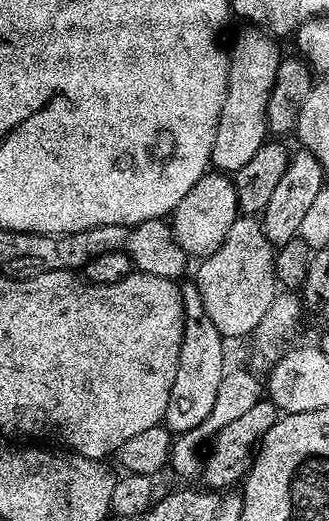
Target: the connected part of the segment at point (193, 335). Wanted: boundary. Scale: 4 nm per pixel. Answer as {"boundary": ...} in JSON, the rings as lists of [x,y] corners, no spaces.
{"boundary":[[[192,280],[186,282],[188,281],[180,286],[183,312],[180,362],[177,363],[176,379],[172,382],[171,397],[168,398],[164,418],[165,428],[178,436],[195,429],[204,422],[205,418],[208,418],[208,413],[212,410],[217,383],[210,371],[200,370],[200,354],[218,354],[224,344],[224,337],[216,330],[216,326],[204,310],[203,298],[200,297],[197,283]]]}

